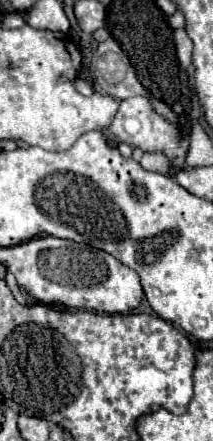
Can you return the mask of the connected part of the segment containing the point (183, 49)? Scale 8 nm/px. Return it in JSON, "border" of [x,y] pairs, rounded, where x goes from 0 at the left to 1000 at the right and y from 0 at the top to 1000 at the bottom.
{"border":[[[822,66],[822,98],[831,98],[831,129],[850,147],[878,156],[897,152],[897,120],[906,120],[906,93],[859,66]]]}

